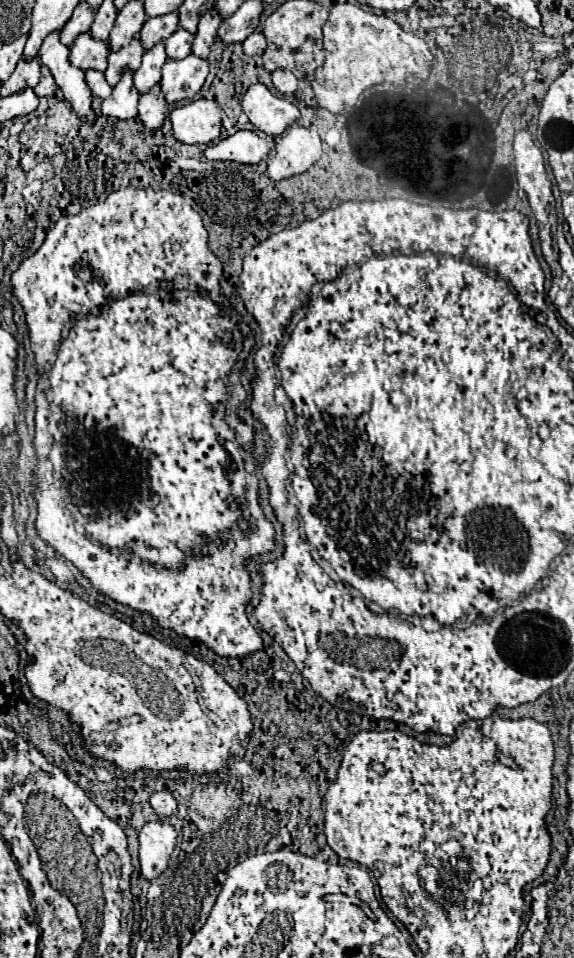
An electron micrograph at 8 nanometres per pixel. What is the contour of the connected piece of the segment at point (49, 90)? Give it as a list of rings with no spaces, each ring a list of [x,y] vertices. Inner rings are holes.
[[[42,69],[42,77],[40,83],[34,87],[34,93],[38,97],[50,97],[56,91],[56,83],[52,81],[52,73],[48,73],[48,69]]]

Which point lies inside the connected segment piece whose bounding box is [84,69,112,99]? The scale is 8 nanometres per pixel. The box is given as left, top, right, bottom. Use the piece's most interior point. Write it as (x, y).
(98, 86)

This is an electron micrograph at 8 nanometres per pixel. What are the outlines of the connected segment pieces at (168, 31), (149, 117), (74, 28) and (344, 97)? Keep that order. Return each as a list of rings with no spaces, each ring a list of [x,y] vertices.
[[[168,13],[164,17],[152,17],[144,21],[144,27],[140,31],[140,43],[144,51],[150,51],[156,43],[166,41],[174,31],[178,29],[176,13]]]
[[[154,85],[146,95],[140,97],[138,119],[144,123],[148,131],[156,131],[162,127],[166,115],[168,115],[168,105],[164,101],[164,95],[160,93],[160,85]]]
[[[80,3],[80,5],[74,9],[72,17],[68,19],[68,23],[62,27],[62,31],[60,31],[60,41],[70,47],[72,41],[74,41],[80,33],[86,33],[86,31],[90,29],[94,15],[96,15],[94,9],[88,9],[88,5]]]
[[[352,3],[332,5],[330,17],[324,25],[324,51],[326,61],[322,69],[316,71],[312,89],[318,105],[336,115],[342,115],[346,109],[354,107],[360,93],[376,83],[388,81],[402,87],[408,75],[416,75],[426,81],[434,59],[424,39],[402,31],[400,25],[386,15],[364,11]]]

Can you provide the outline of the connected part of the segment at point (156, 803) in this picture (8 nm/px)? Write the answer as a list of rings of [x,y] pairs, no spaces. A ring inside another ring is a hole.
[[[160,791],[150,797],[150,807],[164,819],[176,813],[176,799],[172,797],[170,791]]]

